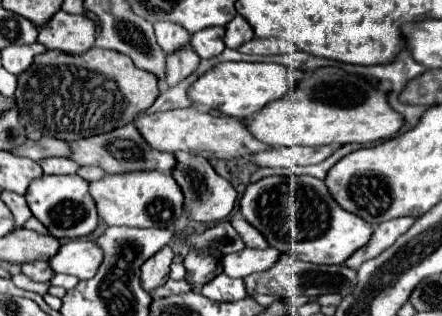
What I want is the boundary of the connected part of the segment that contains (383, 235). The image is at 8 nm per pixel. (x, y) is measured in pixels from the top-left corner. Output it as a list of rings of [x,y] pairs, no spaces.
[[[397,217],[397,219],[391,219],[391,221],[385,221],[381,223],[375,233],[371,235],[369,243],[361,249],[357,249],[347,261],[345,265],[351,267],[351,269],[357,269],[363,261],[379,255],[383,249],[387,249],[389,245],[393,245],[393,241],[403,235],[411,225],[415,223],[415,217]]]

